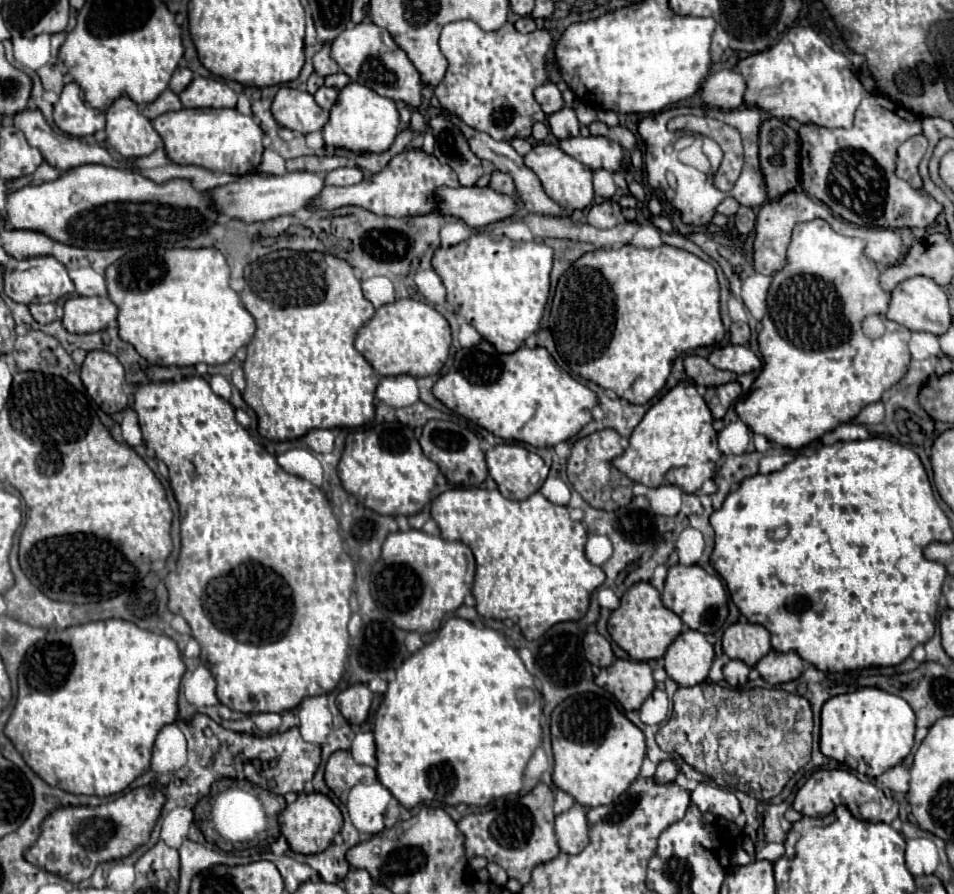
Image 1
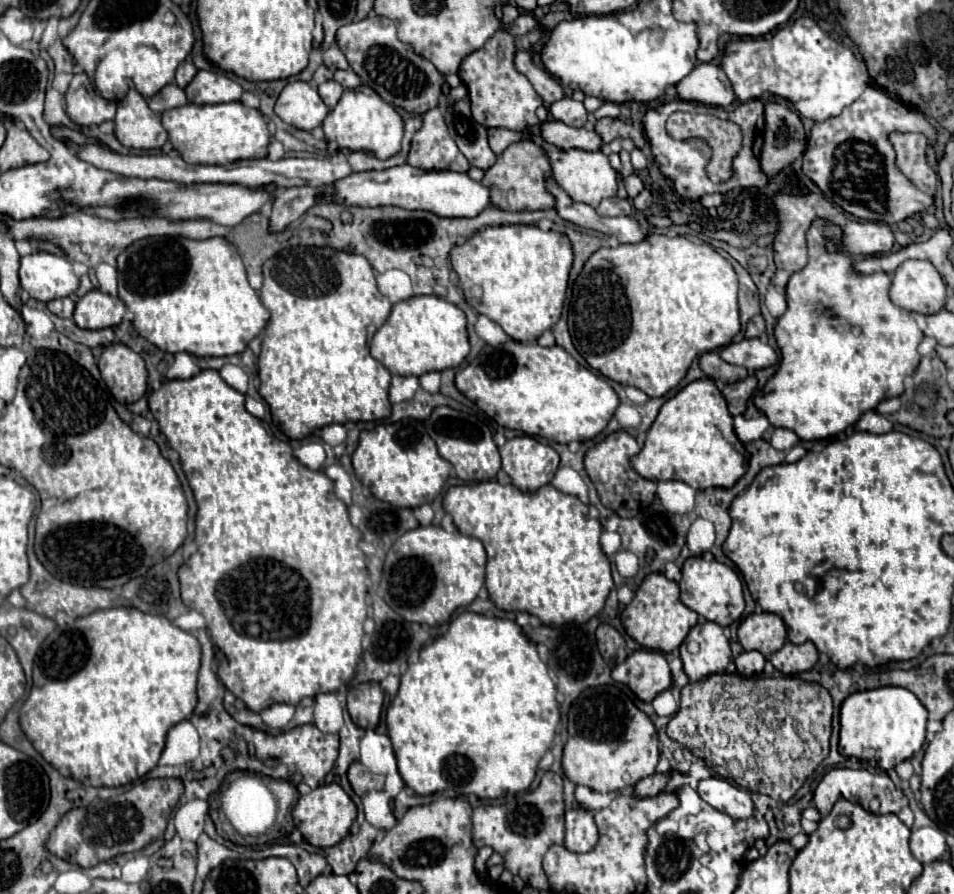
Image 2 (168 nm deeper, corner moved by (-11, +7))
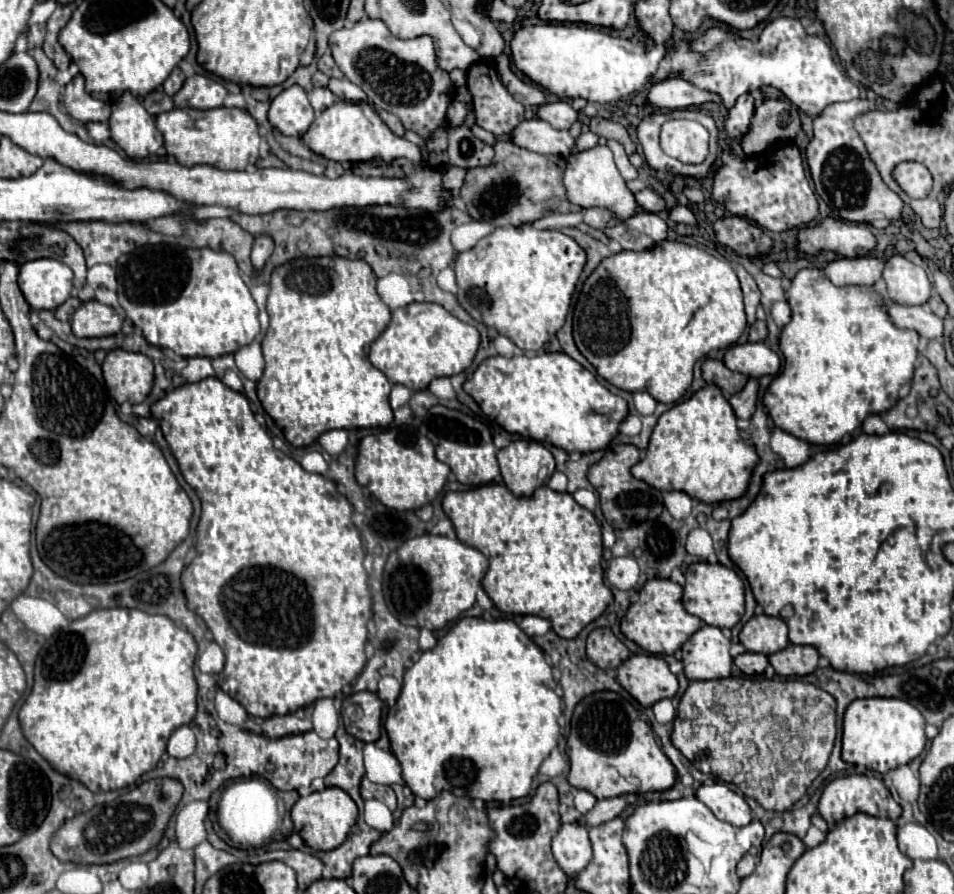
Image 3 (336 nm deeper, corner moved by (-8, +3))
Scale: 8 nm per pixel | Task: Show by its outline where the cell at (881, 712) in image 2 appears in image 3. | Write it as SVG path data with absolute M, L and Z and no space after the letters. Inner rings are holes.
M862 698L854 700L842 722L842 760L862 764L870 770L886 774L900 764L912 762L926 746L924 716L906 700L898 698Z

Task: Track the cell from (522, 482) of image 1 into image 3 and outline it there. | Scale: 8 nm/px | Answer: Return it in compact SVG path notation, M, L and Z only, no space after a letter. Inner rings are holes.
M514 440L498 450L504 484L514 496L530 496L546 482L546 468L554 470L554 456L534 440Z

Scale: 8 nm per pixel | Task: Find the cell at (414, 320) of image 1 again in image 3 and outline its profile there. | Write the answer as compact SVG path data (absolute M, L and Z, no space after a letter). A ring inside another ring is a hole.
M412 302L392 312L390 324L372 342L368 356L392 384L402 384L410 390L424 390L434 378L454 376L466 370L472 364L478 344L478 330L452 316L440 304Z

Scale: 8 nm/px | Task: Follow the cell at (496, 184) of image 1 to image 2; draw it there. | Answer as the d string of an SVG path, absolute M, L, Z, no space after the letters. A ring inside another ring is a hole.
M519 140L497 156L497 162L485 170L481 184L485 184L491 192L491 206L499 210L549 210L555 208L555 196L545 186L549 176L551 162L547 152L531 140Z

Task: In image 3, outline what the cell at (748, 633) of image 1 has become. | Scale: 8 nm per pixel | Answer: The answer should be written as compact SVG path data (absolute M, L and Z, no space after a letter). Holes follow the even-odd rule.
M752 616L740 632L740 642L748 652L770 656L788 646L788 626L782 618Z

